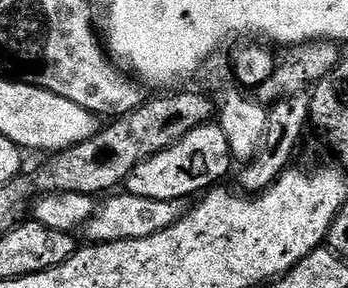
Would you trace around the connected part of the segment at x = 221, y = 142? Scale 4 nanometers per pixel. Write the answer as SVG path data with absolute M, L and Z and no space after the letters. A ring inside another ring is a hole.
M218 124L198 126L193 128L193 132L185 135L177 144L173 144L169 148L157 152L149 160L137 164L137 168L133 168L133 172L129 172L125 190L126 193L133 196L141 196L145 200L173 200L174 202L187 200L190 199L190 194L195 194L194 196L202 195L216 184L222 183L219 181L230 172L231 166L233 167L231 149L223 129Z

